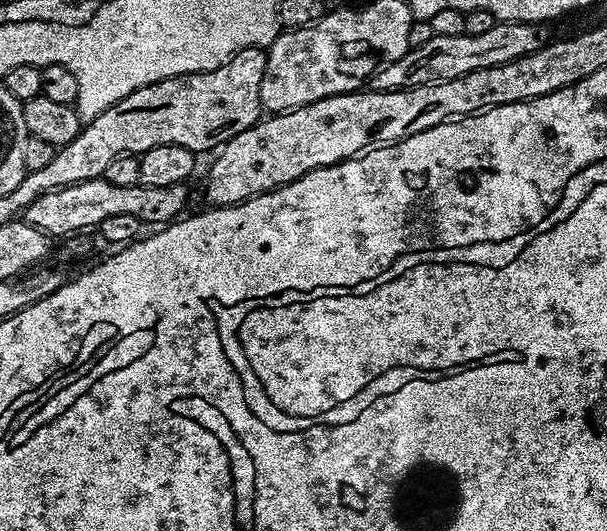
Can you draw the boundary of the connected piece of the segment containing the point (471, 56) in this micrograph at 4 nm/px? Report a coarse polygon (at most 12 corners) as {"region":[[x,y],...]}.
{"region":[[542,24],[441,35],[371,78],[380,93],[457,79],[533,55]]}

